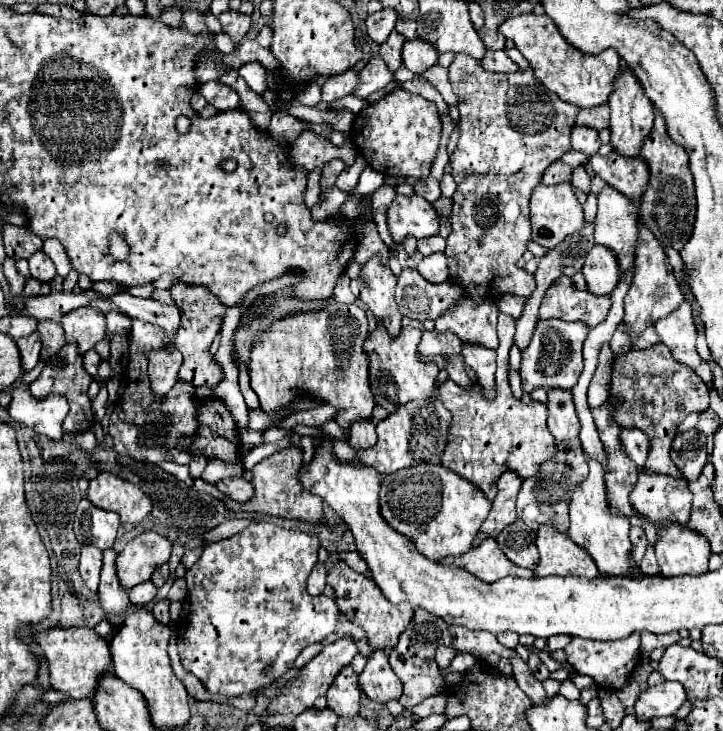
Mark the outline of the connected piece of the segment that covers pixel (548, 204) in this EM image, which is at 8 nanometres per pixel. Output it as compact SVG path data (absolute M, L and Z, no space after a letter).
M570 183L560 185L538 185L530 199L530 225L532 225L532 241L546 249L554 249L564 237L576 233L584 225L584 211L580 201L576 199Z

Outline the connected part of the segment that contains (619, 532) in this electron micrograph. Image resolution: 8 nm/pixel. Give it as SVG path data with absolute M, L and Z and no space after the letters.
M588 461L588 465L590 465L588 479L574 489L574 495L570 499L568 535L578 547L582 547L594 559L594 563L602 575L624 575L624 577L640 579L642 571L632 561L632 545L628 539L630 523L624 521L624 517L618 517L610 511L602 467L596 461Z

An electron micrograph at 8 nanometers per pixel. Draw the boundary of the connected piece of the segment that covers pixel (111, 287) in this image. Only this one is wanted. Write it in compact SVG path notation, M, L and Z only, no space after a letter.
M99 281L96 283L93 283L92 289L104 296L113 295L120 290L121 286L114 282L107 282L107 281Z

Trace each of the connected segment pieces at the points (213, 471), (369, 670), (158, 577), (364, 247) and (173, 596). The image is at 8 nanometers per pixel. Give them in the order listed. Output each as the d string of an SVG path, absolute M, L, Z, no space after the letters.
M242 447L240 459L238 459L238 463L234 463L234 467L230 467L230 463L218 463L218 459L208 461L208 465L206 465L206 469L204 469L200 479L206 481L206 483L216 483L224 475L242 475L244 473L244 457L246 457L246 453L248 451Z
M374 651L368 657L368 663L358 677L358 685L362 693L380 705L400 699L402 695L402 683L398 683L398 677L388 663L388 653L384 651Z
M164 563L164 565L160 565L154 573L152 573L152 583L156 585L156 587L162 587L166 581L168 581L168 577L170 577L170 571L168 571L168 563Z
M368 221L364 227L364 237L358 243L358 251L356 251L354 259L358 265L366 265L368 259L374 255L380 257L382 265L388 265L388 247L382 243L374 221Z
M176 579L172 583L172 589L168 593L168 599L170 601L184 601L184 597L186 597L186 581L184 579Z

